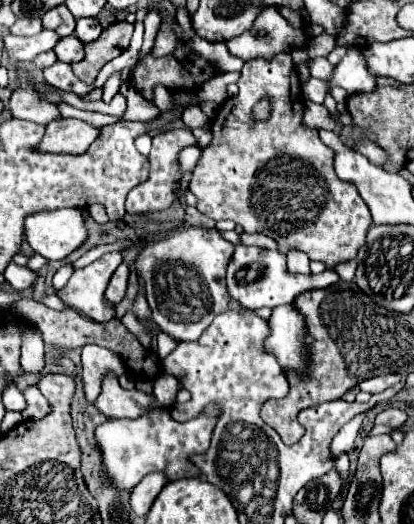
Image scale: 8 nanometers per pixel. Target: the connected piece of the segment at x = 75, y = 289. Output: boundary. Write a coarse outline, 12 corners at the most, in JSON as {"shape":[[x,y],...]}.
{"shape":[[121,253],[77,269],[57,291],[65,305],[97,323],[115,313],[103,293]]}

